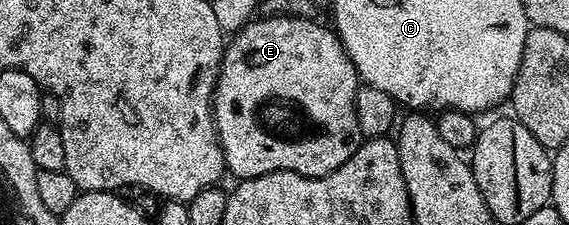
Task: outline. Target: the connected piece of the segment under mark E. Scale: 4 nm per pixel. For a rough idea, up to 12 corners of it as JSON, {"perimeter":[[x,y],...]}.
{"perimeter":[[329,25],[229,39],[214,127],[238,180],[323,178],[363,141]]}

